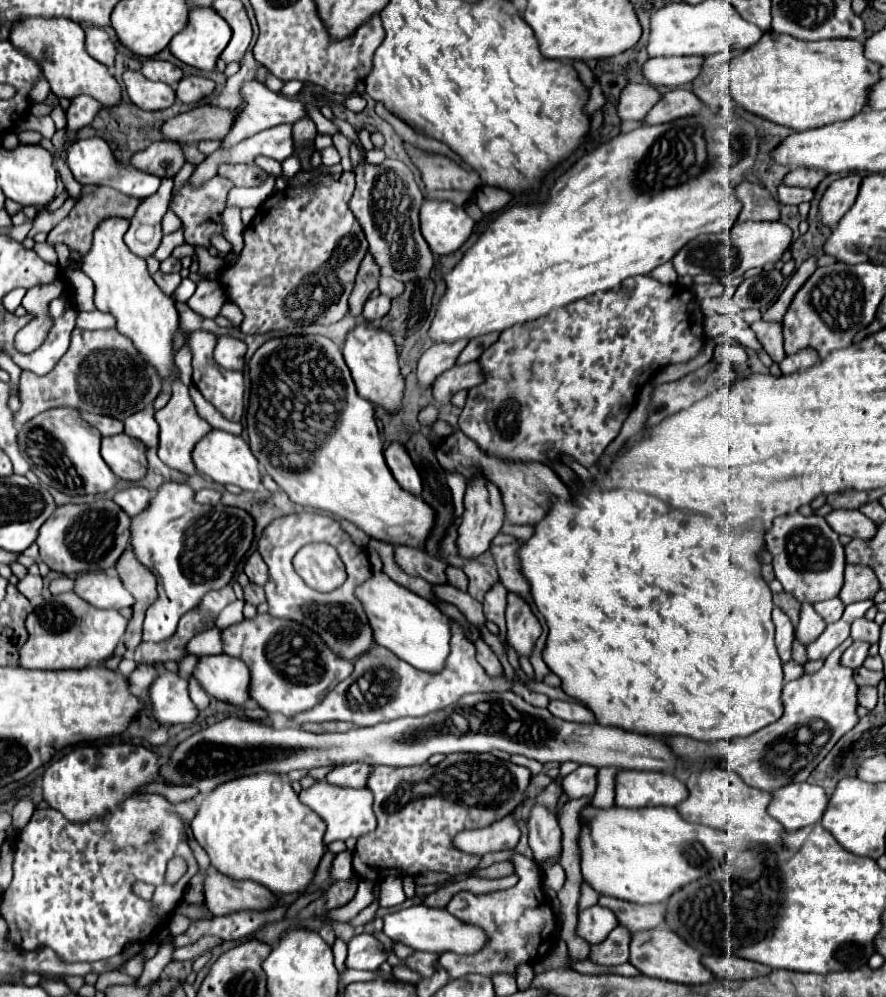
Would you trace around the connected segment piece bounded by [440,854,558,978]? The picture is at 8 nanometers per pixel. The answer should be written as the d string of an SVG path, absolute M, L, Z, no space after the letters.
M520 854L512 856L516 866L516 874L520 876L518 884L508 890L498 890L490 894L472 894L472 892L458 892L448 902L446 910L462 920L464 924L478 926L486 934L486 944L476 954L450 954L444 952L440 956L440 964L448 970L450 978L460 978L466 974L482 974L490 976L496 972L510 972L516 974L516 966L522 962L534 962L536 958L544 956L558 940L556 936L556 918L552 914L552 906L542 892L542 870L534 860L528 860Z

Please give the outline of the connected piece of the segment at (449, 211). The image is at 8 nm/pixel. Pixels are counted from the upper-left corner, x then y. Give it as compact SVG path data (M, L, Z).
M424 200L420 208L422 236L434 254L456 252L472 234L474 220L448 200Z

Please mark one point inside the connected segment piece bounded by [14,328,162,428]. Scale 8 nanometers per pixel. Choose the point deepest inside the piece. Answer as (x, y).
(102, 372)

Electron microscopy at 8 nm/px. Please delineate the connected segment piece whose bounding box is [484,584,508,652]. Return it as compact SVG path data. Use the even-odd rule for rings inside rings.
M494 584L494 588L486 594L484 598L484 616L486 620L494 622L500 628L500 642L504 642L504 648L508 652L508 644L506 644L506 590L500 584Z

